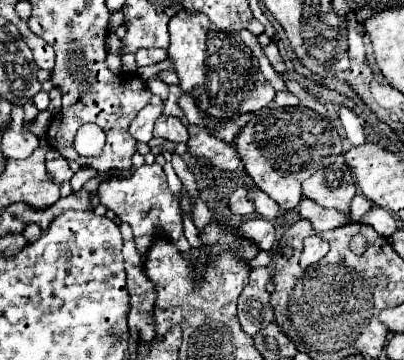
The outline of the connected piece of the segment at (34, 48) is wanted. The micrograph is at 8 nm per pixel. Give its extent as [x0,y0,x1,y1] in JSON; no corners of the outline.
[16,20,55,71]

